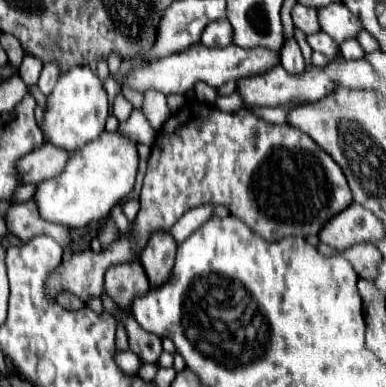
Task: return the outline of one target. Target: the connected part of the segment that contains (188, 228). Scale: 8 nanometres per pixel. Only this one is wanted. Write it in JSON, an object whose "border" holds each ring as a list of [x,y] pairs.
{"border":[[[200,206],[200,208],[196,208],[196,210],[188,210],[188,212],[180,218],[180,222],[176,222],[176,226],[172,226],[172,228],[168,230],[168,234],[174,238],[176,244],[184,242],[190,234],[194,234],[194,232],[212,216],[212,210],[214,210],[214,206]]]}

